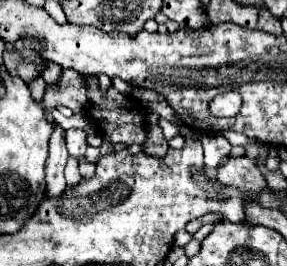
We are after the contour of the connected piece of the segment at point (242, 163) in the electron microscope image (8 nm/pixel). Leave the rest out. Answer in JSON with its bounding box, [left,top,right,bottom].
[218,155,266,191]

